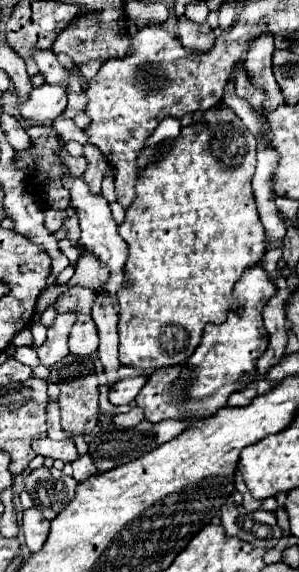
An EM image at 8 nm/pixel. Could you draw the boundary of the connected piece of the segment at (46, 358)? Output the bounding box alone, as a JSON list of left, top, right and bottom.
[37,314,77,368]

